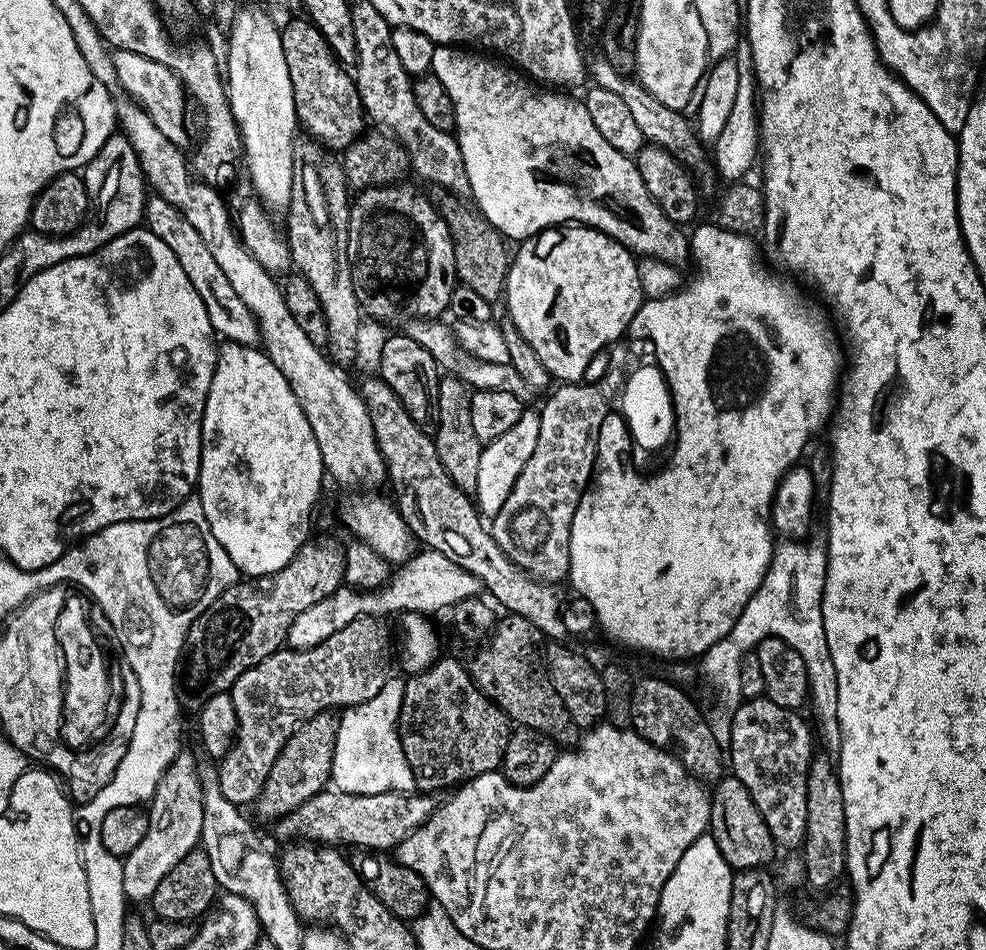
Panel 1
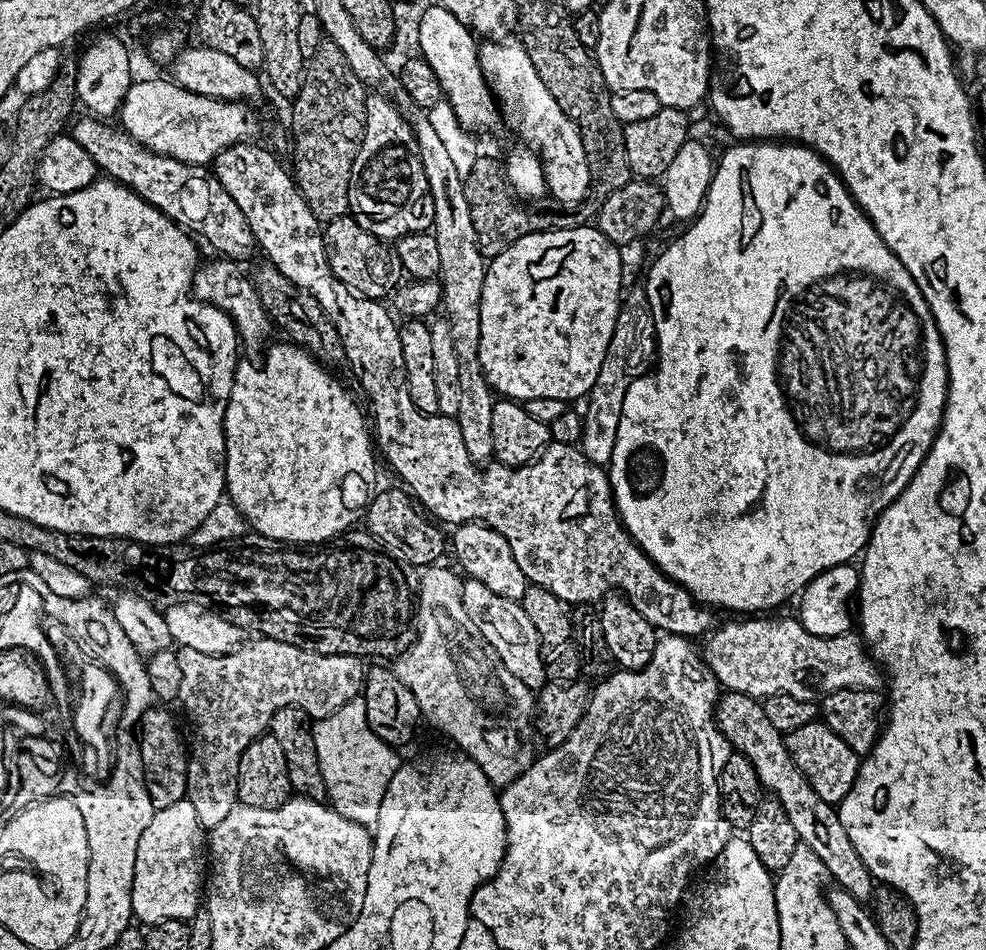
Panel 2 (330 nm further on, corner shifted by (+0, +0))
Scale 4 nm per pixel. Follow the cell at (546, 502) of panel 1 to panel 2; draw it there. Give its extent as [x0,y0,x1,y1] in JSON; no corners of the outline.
[578,287,654,466]

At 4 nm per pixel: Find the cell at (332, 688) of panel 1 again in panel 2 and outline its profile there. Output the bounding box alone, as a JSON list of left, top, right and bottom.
[176,638,366,830]

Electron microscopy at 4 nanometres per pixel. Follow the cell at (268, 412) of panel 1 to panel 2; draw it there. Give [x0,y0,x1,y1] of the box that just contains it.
[224,342,377,546]

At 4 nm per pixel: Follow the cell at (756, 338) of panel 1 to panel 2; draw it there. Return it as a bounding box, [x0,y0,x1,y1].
[606,142,948,614]

